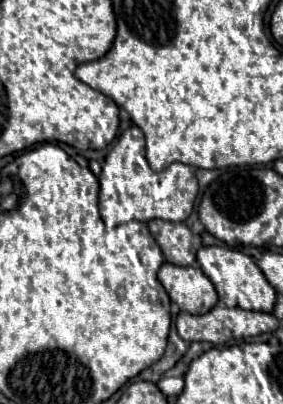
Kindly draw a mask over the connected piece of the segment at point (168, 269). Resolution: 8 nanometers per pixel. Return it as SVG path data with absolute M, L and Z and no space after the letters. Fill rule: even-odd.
M163 263L157 279L172 303L177 303L179 312L201 315L217 305L217 291L213 283L195 267L179 267L173 263Z

